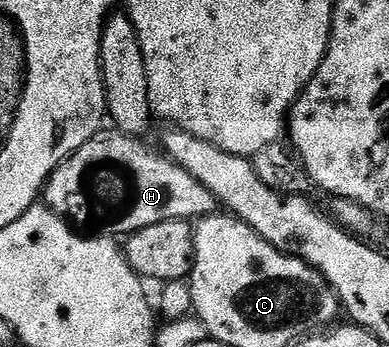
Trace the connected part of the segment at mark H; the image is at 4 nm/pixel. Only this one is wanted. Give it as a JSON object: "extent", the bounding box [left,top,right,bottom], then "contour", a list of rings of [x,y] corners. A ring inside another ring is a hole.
{"extent":[45,127,220,239],"contour":[[[117,127],[103,128],[95,137],[88,139],[84,147],[60,163],[60,167],[56,167],[54,174],[46,180],[45,204],[79,234],[105,235],[111,239],[122,239],[131,233],[139,233],[144,227],[152,227],[152,223],[193,222],[219,212],[220,202],[216,195],[204,183],[200,183],[200,179],[188,175],[184,167],[161,152],[153,153],[142,141],[145,140],[123,133]]]}

